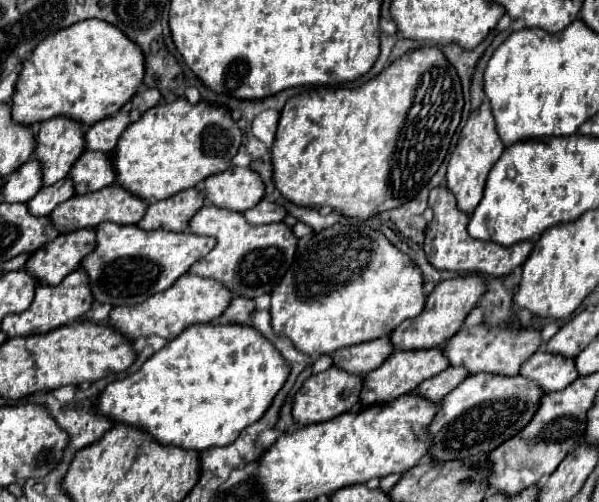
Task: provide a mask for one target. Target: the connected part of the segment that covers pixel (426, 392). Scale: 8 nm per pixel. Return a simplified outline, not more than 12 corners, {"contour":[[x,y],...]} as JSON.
{"contour":[[446,368],[422,382],[416,394],[438,404],[468,376]]}

